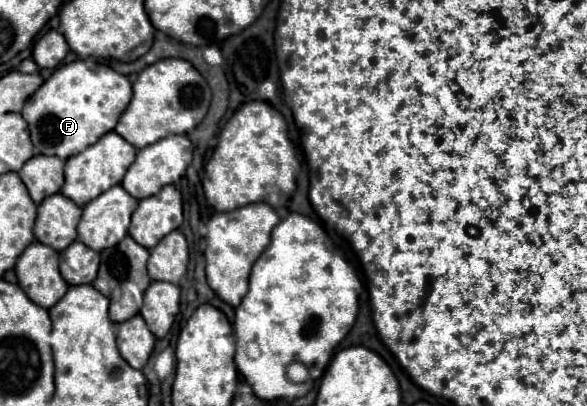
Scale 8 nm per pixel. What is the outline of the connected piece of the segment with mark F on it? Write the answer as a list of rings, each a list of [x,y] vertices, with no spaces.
[[[75,60],[59,66],[49,80],[25,102],[23,118],[29,124],[35,152],[67,160],[95,144],[117,126],[119,116],[131,102],[131,82],[127,76],[95,60]]]

